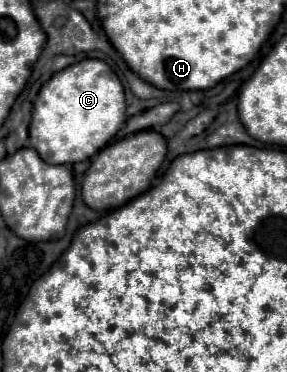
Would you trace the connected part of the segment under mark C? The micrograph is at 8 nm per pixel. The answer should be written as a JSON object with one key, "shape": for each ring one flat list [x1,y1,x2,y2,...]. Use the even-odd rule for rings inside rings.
{"shape":[[85,58,57,72,37,94,29,144,47,164,75,164,95,156,125,122,125,94,107,62]]}

